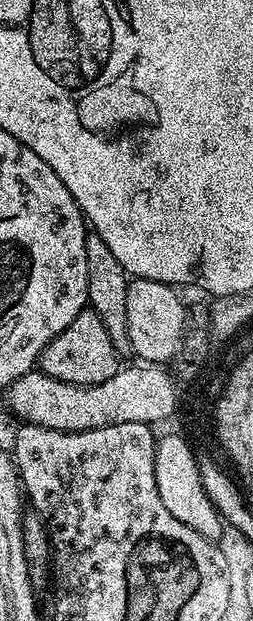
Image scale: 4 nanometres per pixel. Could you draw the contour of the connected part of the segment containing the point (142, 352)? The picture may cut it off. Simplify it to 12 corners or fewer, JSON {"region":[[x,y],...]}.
{"region":[[132,278],[125,321],[134,358],[167,365],[187,311],[172,284]]}

